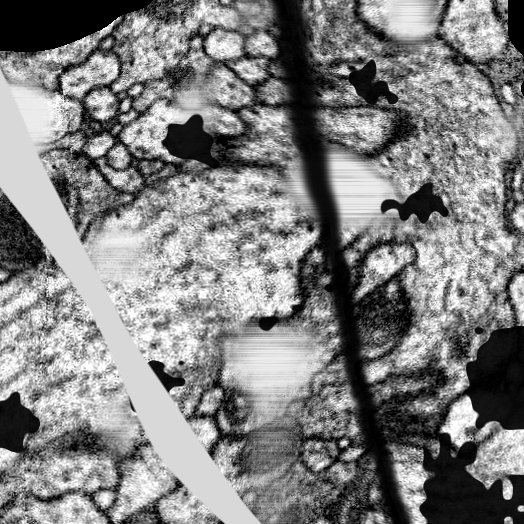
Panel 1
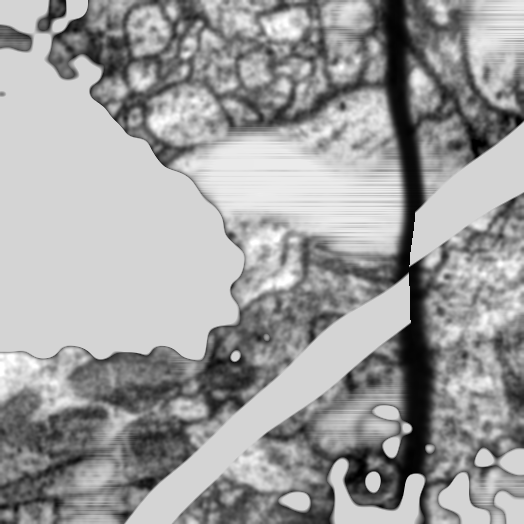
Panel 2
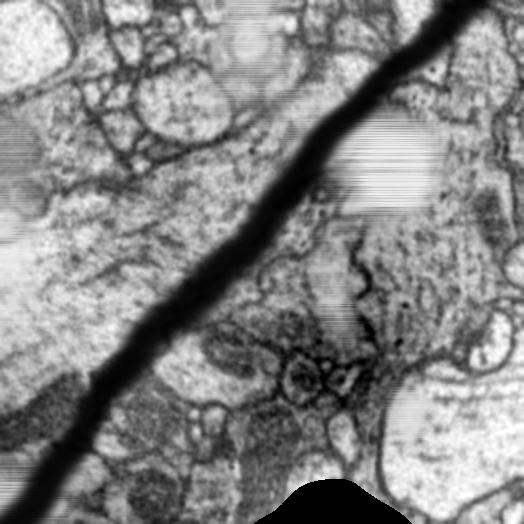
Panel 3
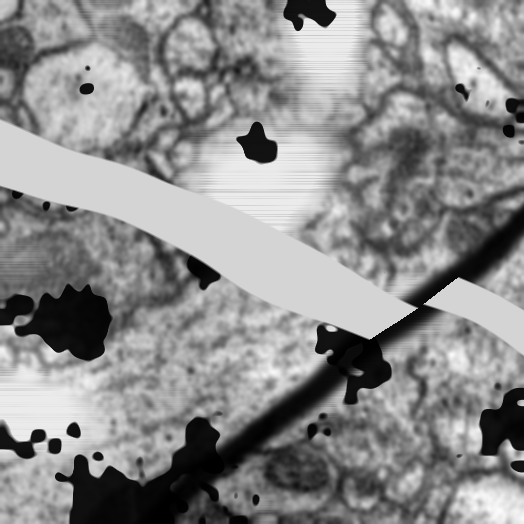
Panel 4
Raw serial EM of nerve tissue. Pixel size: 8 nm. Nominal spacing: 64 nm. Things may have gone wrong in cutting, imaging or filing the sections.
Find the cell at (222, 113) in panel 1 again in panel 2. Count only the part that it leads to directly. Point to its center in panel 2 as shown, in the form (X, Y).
(243, 115)

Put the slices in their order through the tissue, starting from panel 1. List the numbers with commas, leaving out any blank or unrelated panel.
1, 4, 3, 2

